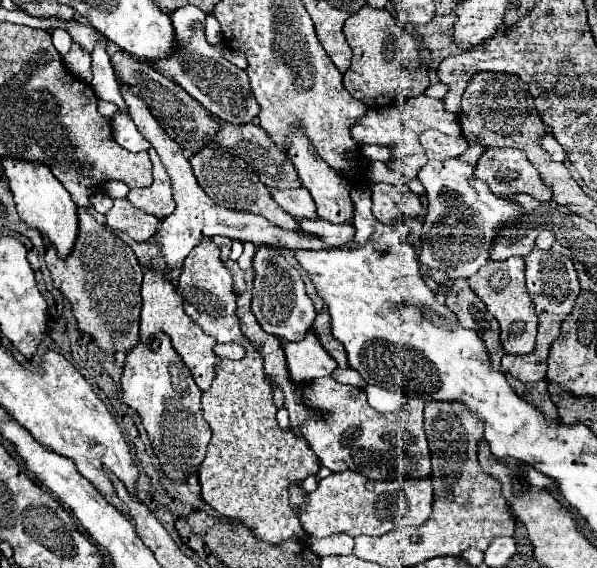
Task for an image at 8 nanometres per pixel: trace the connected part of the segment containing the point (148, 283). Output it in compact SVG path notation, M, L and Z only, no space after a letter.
M145 267L143 283L141 283L141 297L143 297L143 307L141 307L141 319L139 319L139 339L143 343L147 343L153 337L155 329L165 331L171 337L175 351L183 357L185 365L191 369L191 373L193 373L195 383L199 385L199 389L207 391L209 385L213 383L215 367L219 365L219 357L213 353L213 347L215 347L217 341L213 337L205 335L201 331L201 327L185 315L185 311L183 311L183 299L177 293L173 281L167 279L163 271Z

